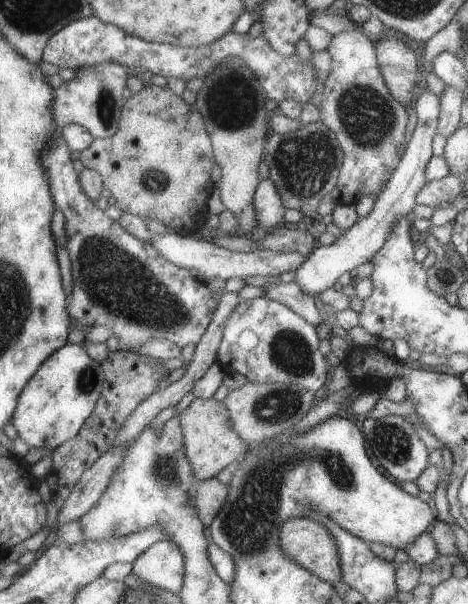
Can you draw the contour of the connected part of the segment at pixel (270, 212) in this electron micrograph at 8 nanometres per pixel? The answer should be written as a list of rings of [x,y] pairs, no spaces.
[[[263,179],[255,195],[257,225],[264,228],[283,224],[286,207],[271,179]]]

